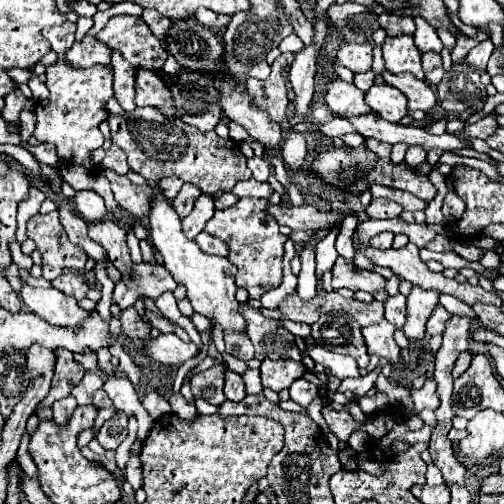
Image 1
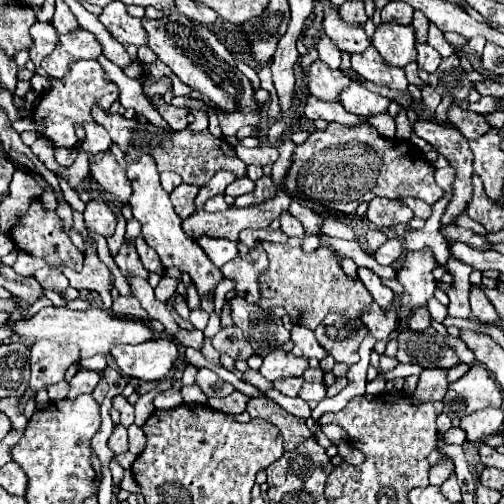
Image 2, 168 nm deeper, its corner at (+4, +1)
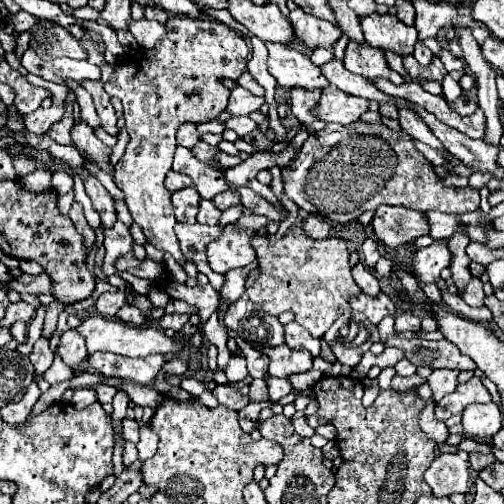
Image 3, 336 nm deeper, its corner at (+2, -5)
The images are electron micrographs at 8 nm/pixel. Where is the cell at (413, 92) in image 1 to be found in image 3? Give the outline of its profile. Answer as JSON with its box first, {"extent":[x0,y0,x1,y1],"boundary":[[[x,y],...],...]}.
{"extent":[345,42,403,84],"boundary":[[[349,42],[345,48],[345,68],[351,70],[353,74],[365,76],[369,80],[375,78],[387,78],[393,84],[403,84],[403,76],[397,74],[395,70],[389,68],[385,52],[383,50],[375,50],[369,44],[357,44],[357,42]]]}

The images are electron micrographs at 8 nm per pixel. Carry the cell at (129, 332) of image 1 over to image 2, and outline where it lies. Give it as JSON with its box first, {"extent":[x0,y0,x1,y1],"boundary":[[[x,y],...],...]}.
{"extent":[111,296,149,322],"boundary":[[[119,296],[113,300],[113,308],[111,308],[117,316],[127,316],[127,318],[137,318],[147,322],[149,316],[147,312],[141,308],[139,300],[135,296]]]}

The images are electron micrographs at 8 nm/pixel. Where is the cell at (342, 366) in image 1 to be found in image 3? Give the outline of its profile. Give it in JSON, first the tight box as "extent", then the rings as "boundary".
{"extent":[285,322,321,356],"boundary":[[[289,322],[285,326],[285,342],[287,346],[291,346],[293,350],[305,348],[309,350],[313,356],[319,356],[321,352],[321,342],[315,340],[311,334],[307,334],[307,330],[303,326],[299,326],[297,322]]]}

